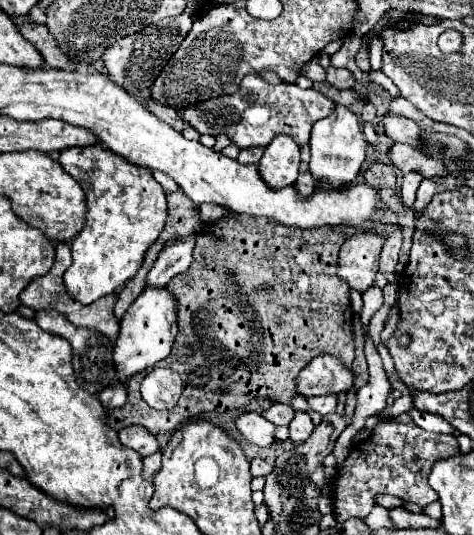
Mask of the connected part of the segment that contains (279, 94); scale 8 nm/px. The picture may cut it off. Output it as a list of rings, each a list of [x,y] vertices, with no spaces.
[[[249,74],[243,78],[239,90],[231,96],[219,96],[211,98],[207,102],[189,106],[183,110],[183,120],[191,124],[199,134],[227,134],[231,142],[235,142],[239,148],[251,148],[251,146],[269,146],[273,136],[287,134],[291,136],[299,146],[309,142],[311,126],[319,118],[325,118],[335,104],[325,98],[323,94],[315,92],[313,88],[299,88],[297,84],[277,84],[271,86],[263,82],[257,74]]]

